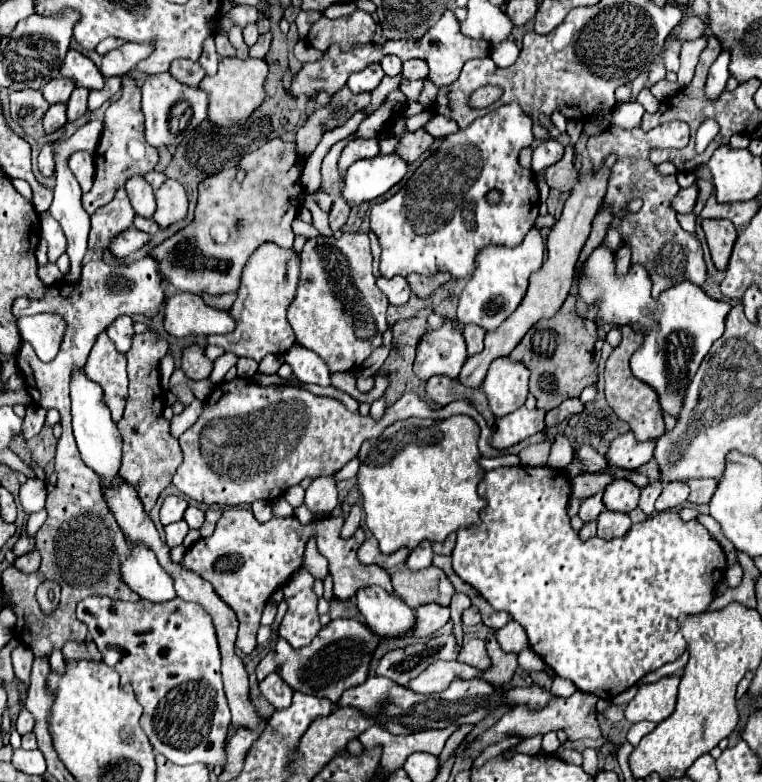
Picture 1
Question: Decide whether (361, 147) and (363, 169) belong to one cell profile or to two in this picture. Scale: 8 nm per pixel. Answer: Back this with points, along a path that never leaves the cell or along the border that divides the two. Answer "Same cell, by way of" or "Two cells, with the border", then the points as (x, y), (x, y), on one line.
Two cells, with the border (342, 174), (346, 170), (348, 170), (348, 168), (354, 162), (363, 159), (374, 158), (374, 156), (379, 156), (381, 153)

